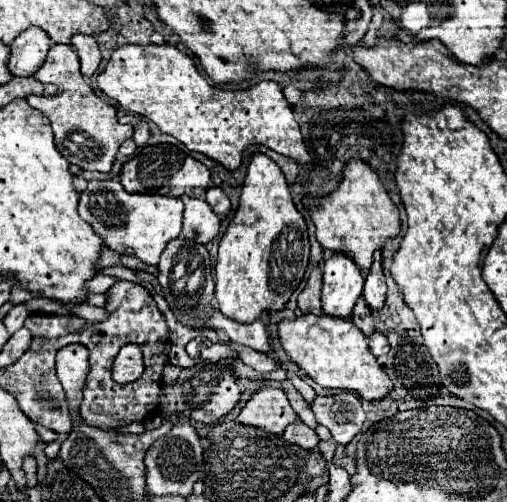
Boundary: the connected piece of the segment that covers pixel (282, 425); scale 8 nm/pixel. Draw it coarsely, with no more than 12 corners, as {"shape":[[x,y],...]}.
{"shape":[[262,387],[238,415],[280,435],[298,417],[282,389]]}

